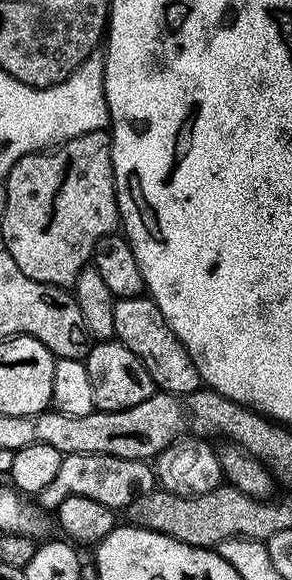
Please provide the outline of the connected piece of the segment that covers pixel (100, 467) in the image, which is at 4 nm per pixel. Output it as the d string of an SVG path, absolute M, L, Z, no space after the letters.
M66 455L59 465L59 473L55 473L55 481L35 496L35 503L42 512L53 513L67 497L91 497L91 501L99 501L99 505L128 509L131 501L151 493L157 486L154 468L146 460L110 455Z

